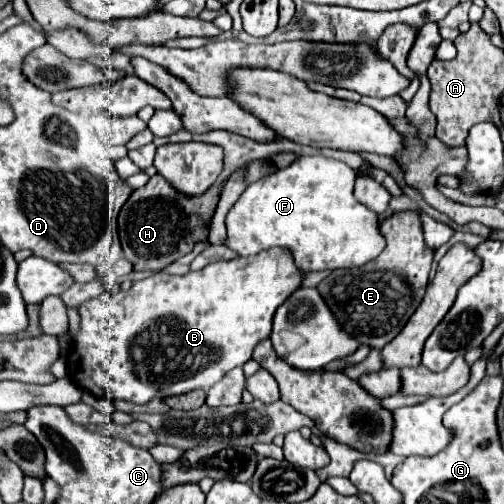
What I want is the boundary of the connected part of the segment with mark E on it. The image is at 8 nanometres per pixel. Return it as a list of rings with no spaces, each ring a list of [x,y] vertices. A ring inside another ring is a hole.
[[[403,210],[383,218],[381,232],[387,240],[387,248],[369,264],[347,270],[333,270],[317,290],[329,304],[339,324],[355,334],[361,344],[381,350],[389,344],[407,324],[425,296],[429,270],[435,248],[429,248],[423,238],[419,212]]]

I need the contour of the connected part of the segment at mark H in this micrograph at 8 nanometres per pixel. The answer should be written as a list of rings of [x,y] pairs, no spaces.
[[[155,174],[151,180],[135,190],[127,204],[119,212],[119,238],[125,258],[133,264],[133,272],[161,272],[171,262],[189,254],[199,238],[201,244],[207,244],[207,222],[211,220],[215,206],[219,202],[221,184],[211,186],[201,196],[185,196],[171,188],[171,184]]]

